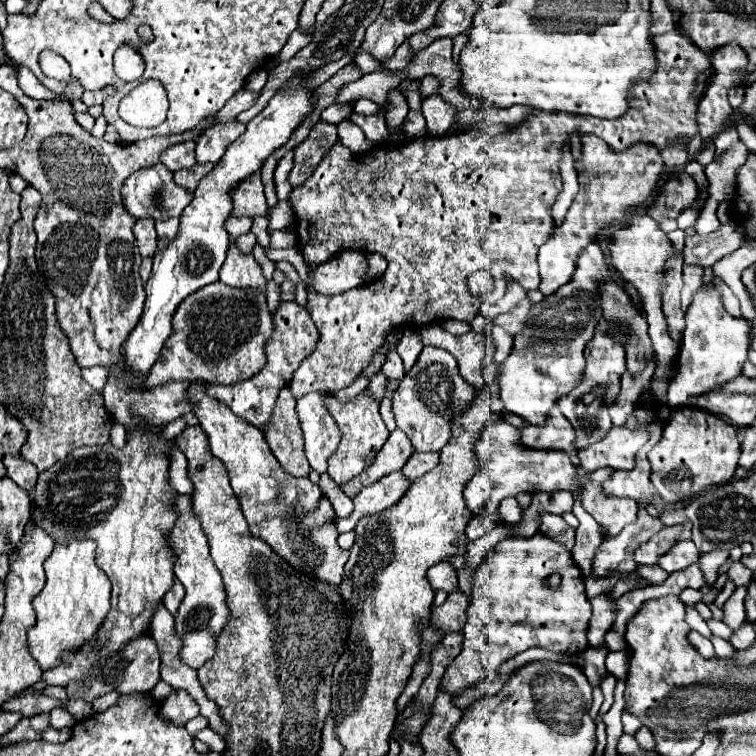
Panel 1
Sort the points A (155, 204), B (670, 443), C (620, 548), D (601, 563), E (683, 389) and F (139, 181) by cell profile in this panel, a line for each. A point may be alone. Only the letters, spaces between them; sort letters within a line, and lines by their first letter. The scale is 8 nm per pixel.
A F
B
C D
E

